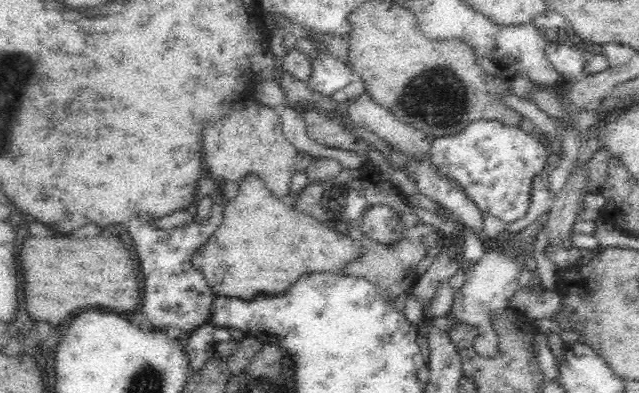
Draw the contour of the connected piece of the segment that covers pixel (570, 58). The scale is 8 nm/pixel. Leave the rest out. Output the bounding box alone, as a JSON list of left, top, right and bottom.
[545,41,589,82]

